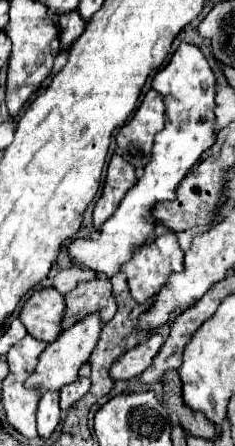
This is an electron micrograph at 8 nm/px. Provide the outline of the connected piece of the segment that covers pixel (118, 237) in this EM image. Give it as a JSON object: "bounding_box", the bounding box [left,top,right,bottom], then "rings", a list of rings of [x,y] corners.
{"bounding_box":[67,43,215,277],"rings":[[[181,43],[177,47],[177,51],[173,53],[171,61],[159,69],[153,77],[153,89],[159,91],[163,95],[163,103],[165,103],[165,127],[163,131],[159,131],[155,135],[155,143],[151,149],[151,159],[145,167],[145,173],[141,175],[141,179],[135,183],[135,187],[131,187],[131,191],[127,191],[127,195],[123,197],[123,201],[119,203],[117,211],[111,215],[111,219],[107,219],[103,223],[103,227],[99,229],[99,235],[95,239],[91,237],[79,237],[73,239],[71,245],[67,247],[69,259],[73,265],[83,265],[87,269],[93,269],[97,273],[105,273],[107,277],[113,277],[119,273],[121,265],[127,263],[131,259],[131,255],[153,235],[153,229],[157,225],[157,221],[153,219],[151,211],[157,203],[161,201],[173,201],[179,183],[185,179],[185,175],[191,171],[191,167],[195,165],[195,161],[203,155],[203,151],[207,151],[213,143],[215,143],[215,133],[213,133],[213,121],[215,121],[215,73],[211,69],[211,65],[207,63],[203,51],[191,43]]]}

